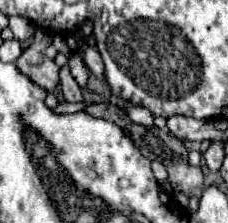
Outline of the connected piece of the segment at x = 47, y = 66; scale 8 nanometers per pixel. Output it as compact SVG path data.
M39 28L33 36L33 42L17 58L17 68L31 78L39 88L53 92L59 86L59 66L45 56L45 48L51 44L51 38Z

